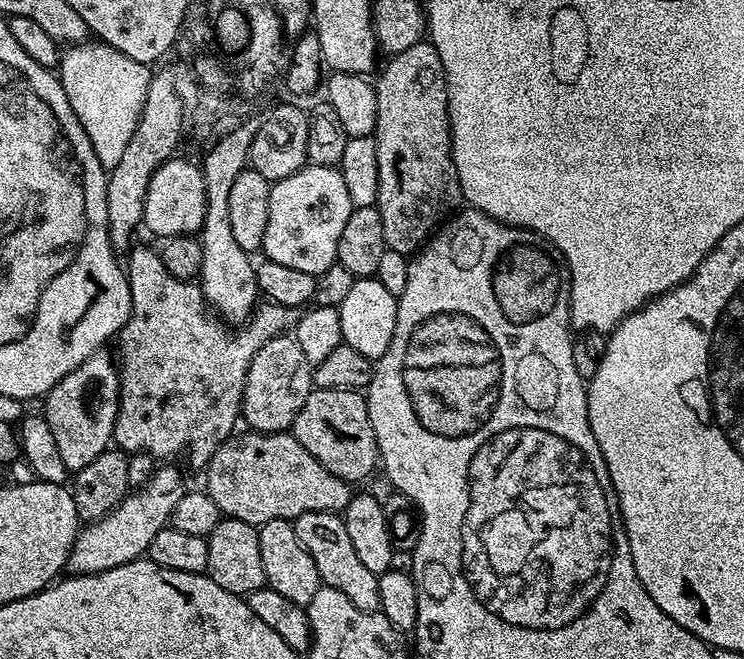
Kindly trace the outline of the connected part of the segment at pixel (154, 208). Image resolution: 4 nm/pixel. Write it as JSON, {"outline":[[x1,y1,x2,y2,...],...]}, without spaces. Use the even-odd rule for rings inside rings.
{"outline":[[173,158,167,160,150,178,150,186,146,190,146,210,144,211,145,229,149,228,159,238,170,236,190,236,199,233,202,222,206,218,206,182,204,181,204,170,199,163,191,164,188,160]]}

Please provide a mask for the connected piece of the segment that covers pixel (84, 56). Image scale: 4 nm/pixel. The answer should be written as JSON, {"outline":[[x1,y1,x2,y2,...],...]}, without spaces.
{"outline":[[85,42,63,49,58,75,66,90,66,98,70,98,70,106,74,106,74,114,78,114,78,122,82,122,86,135,94,145,98,162,102,162,105,170,118,166,130,138,134,138,134,130,138,126,138,118,142,114,142,106,146,102,148,87,154,75,153,69,142,62,134,62,134,58,126,58,126,54,114,50,109,44]]}

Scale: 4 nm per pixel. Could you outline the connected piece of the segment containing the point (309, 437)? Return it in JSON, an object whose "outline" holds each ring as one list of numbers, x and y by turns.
{"outline":[[313,387,302,410,298,410,298,418,294,418,290,431,339,480,357,482,356,480,366,479,375,468,377,471,374,426,370,426,368,401,363,391]]}

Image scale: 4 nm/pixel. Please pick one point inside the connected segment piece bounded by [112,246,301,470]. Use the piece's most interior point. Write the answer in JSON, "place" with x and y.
{"place":[182,369]}

